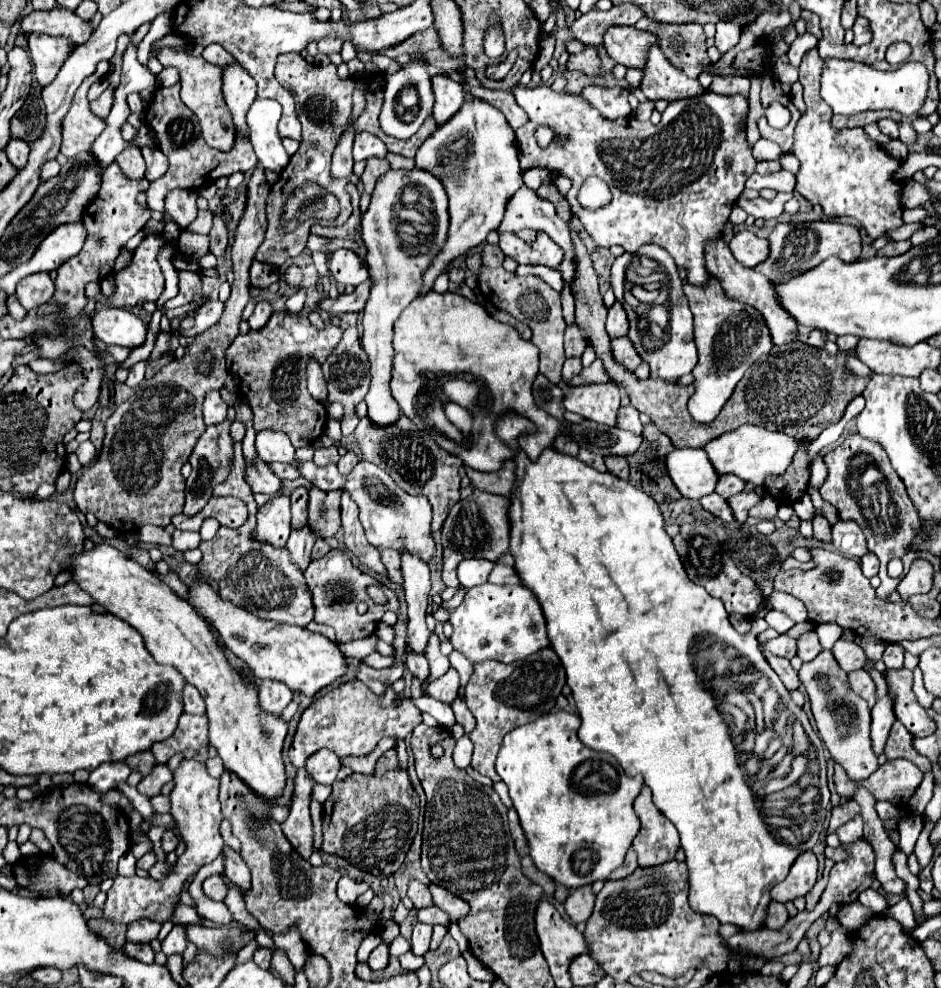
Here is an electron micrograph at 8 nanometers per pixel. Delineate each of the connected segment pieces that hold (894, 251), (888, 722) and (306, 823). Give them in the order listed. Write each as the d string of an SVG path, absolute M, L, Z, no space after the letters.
M909 240L889 242L889 244L883 246L877 254L879 254L879 256L899 256L899 254L905 254L909 248L911 248L911 242L909 242Z
M885 696L871 710L871 742L873 742L873 752L877 756L883 754L883 748L887 744L887 736L891 732L893 722L895 722L893 700L891 700L891 696Z
M299 768L295 776L295 798L291 804L289 818L281 824L281 830L285 832L291 846L303 856L309 858L313 852L313 826L309 816L309 792L312 792L316 784L307 778L305 768Z

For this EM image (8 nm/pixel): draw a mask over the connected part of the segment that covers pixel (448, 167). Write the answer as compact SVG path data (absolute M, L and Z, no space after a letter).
M467 92L463 98L463 108L459 108L447 124L437 126L435 132L419 146L419 152L415 154L417 168L427 170L441 180L449 196L451 214L449 238L425 272L425 282L421 288L423 294L433 288L433 280L445 272L453 258L479 246L487 238L489 230L495 230L501 224L509 198L523 184L517 154L515 132L507 124L505 116L497 108L491 108L491 104L475 100L475 96L467 96Z

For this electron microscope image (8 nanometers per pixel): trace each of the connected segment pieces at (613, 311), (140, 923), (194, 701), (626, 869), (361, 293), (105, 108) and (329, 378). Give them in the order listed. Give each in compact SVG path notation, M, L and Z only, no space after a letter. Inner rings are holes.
M615 302L607 314L607 334L609 334L609 338L619 338L619 336L625 336L627 330L629 330L627 312L625 312L623 304Z
M137 920L135 924L127 926L127 942L151 942L157 938L161 930L159 922L153 920Z
M185 684L183 688L183 704L187 714L205 714L205 702L199 690L195 690L191 684Z
M631 848L629 852L627 852L627 856L625 856L625 862L615 870L615 872L611 872L611 880L615 880L615 878L625 878L625 876L629 876L633 870L637 868L637 856L635 856L635 850Z
M365 280L363 284L359 284L359 286L355 288L353 294L341 294L341 296L335 298L335 300L323 298L323 300L319 300L317 308L319 308L321 312L331 314L331 316L333 316L333 314L341 314L341 312L359 312L359 310L363 310L363 306L365 306L365 302L367 302L369 286L371 286L371 282Z
M109 86L109 88L91 104L91 110L93 110L99 118L107 118L107 112L111 110L111 102L113 102L113 86Z
M347 328L339 340L339 344L333 348L331 356L327 356L327 360L321 364L321 370L323 370L323 376L325 376L325 382L327 382L327 390L329 390L329 396L327 400L329 402L341 402L343 408L345 408L345 414L343 414L343 420L341 420L341 430L343 430L343 436L349 436L353 434L353 430L357 428L359 424L359 418L355 414L355 406L365 398L367 390L369 390L369 382L371 382L371 366L367 364L367 352L363 352L363 346L361 346L361 338L359 338L359 332L357 328Z

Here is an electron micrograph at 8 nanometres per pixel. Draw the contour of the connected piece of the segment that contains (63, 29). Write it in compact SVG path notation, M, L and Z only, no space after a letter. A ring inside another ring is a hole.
M53 8L45 12L31 12L21 20L21 28L25 32L41 32L51 36L69 36L75 44L87 42L91 36L89 22L83 22L67 8Z

